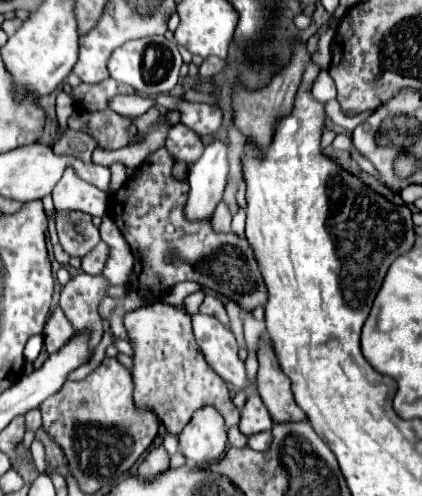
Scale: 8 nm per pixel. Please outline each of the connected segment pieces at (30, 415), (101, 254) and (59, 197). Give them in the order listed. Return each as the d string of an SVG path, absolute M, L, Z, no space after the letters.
M32 409L32 411L28 411L26 413L26 431L38 431L40 429L40 425L42 425L42 419L40 419L40 411L38 409Z
M104 243L96 245L96 249L92 249L92 253L88 253L88 257L82 259L82 271L88 275L100 275L104 269L108 257L108 247Z
M72 169L64 171L64 177L56 183L52 197L54 197L54 207L58 211L78 209L96 217L102 217L106 213L108 193L96 189L94 185L88 185L86 181L80 181L80 177L72 173Z

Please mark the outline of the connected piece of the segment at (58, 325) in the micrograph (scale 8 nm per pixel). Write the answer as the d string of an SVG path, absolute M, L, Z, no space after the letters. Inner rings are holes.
M54 307L44 327L44 345L48 353L56 353L72 337L72 323L64 317L60 307Z

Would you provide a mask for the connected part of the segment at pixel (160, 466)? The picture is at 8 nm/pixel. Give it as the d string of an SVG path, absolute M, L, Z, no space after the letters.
M158 445L158 447L154 447L154 449L148 451L148 455L144 457L144 461L142 461L140 467L138 467L138 475L152 479L152 477L156 477L160 471L164 471L168 465L170 465L168 453L166 453L166 449L164 449L162 445Z

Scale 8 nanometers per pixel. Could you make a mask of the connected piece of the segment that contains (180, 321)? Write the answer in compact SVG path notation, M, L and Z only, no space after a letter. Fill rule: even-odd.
M152 303L142 309L136 309L124 317L124 325L128 329L128 335L132 339L134 347L134 401L138 407L152 409L158 415L158 421L166 425L166 429L174 435L178 435L184 425L190 421L192 413L204 405L214 405L226 421L226 427L234 427L240 421L240 411L232 405L232 399L228 395L226 381L214 373L214 369L204 361L204 353L200 353L200 347L196 345L196 339L192 337L192 317L186 313L184 305L166 305L166 303Z

